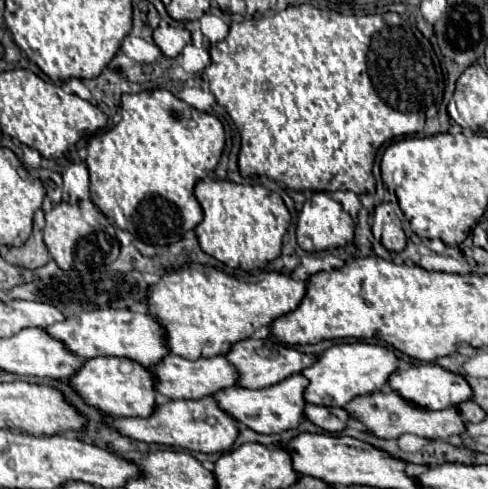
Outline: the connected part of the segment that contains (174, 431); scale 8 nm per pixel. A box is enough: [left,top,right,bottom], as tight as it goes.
[110,397,238,453]

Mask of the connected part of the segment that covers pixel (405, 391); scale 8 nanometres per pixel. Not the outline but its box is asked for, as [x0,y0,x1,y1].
[388,365,472,411]

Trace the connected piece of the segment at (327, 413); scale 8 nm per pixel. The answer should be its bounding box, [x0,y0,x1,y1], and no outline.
[304,405,352,431]

